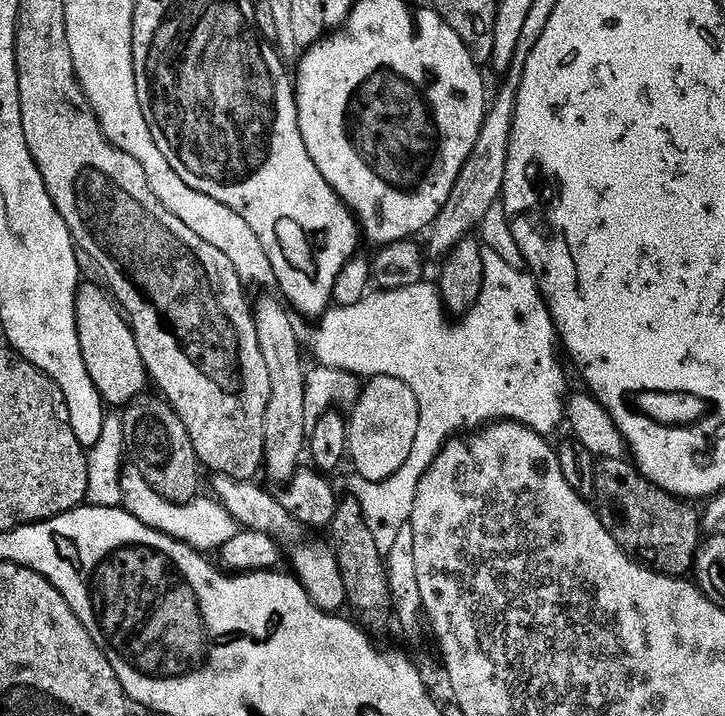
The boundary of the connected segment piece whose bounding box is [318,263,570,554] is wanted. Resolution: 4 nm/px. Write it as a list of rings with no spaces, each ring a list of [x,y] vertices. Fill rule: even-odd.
[[[507,263],[500,264],[500,280],[488,280],[488,288],[482,286],[478,302],[463,319],[452,322],[456,324],[448,324],[447,319],[449,317],[446,315],[444,301],[440,298],[439,287],[435,283],[421,282],[400,289],[373,291],[354,306],[333,307],[324,313],[318,324],[322,342],[326,346],[322,350],[323,367],[337,368],[361,378],[396,378],[410,386],[418,400],[421,417],[417,438],[414,439],[414,446],[407,455],[405,465],[385,481],[356,478],[350,488],[351,495],[362,506],[366,524],[374,534],[376,550],[381,554],[394,551],[400,535],[403,532],[405,535],[412,519],[418,486],[426,470],[430,470],[449,440],[493,422],[521,424],[534,430],[539,436],[548,438],[566,420],[566,397],[570,389],[568,390],[568,380],[564,377],[564,368],[560,365],[556,324],[548,312],[548,304],[540,293],[535,276]]]

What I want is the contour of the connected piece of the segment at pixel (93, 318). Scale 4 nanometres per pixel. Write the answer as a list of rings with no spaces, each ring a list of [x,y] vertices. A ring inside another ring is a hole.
[[[88,282],[81,283],[80,288],[76,292],[76,325],[78,326],[78,346],[82,350],[82,362],[86,362],[86,370],[90,374],[90,382],[94,382],[94,386],[98,390],[98,394],[105,402],[105,405],[111,406],[112,404],[116,408],[120,408],[123,404],[128,404],[131,400],[136,400],[144,392],[144,387],[149,387],[150,377],[148,374],[148,368],[144,364],[142,354],[138,350],[138,342],[136,336],[132,332],[132,325],[128,323],[121,307],[116,303],[115,299],[103,287],[99,288],[96,284],[88,284]]]

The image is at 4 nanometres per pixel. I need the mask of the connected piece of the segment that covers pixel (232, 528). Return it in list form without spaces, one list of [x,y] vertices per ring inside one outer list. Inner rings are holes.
[[[127,465],[121,476],[122,506],[130,515],[138,518],[143,525],[190,545],[201,554],[220,551],[230,540],[236,538],[240,531],[239,524],[217,499],[199,496],[186,504],[170,503],[142,478],[137,467]]]

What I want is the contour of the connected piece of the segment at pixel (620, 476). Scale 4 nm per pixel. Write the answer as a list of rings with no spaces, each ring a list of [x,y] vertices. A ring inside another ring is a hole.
[[[597,459],[594,465],[594,504],[604,528],[616,539],[622,551],[662,576],[687,577],[693,571],[696,553],[702,547],[701,513],[695,512],[692,509],[695,507],[681,497],[671,496],[656,484],[651,484],[635,463],[627,459]]]

